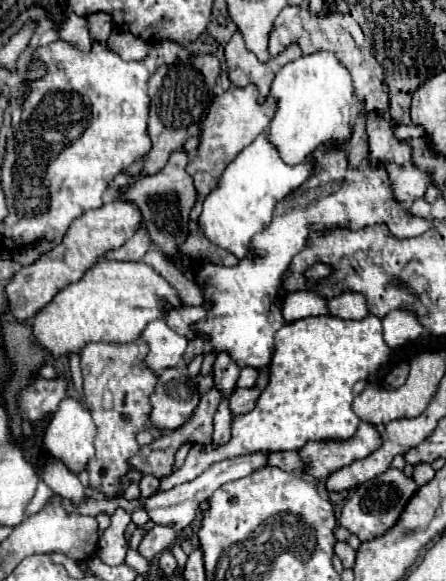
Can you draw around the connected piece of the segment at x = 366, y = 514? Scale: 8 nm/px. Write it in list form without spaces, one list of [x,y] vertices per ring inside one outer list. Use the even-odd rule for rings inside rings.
[[[388,468],[384,474],[376,476],[374,480],[360,484],[352,496],[346,500],[344,508],[342,508],[342,516],[340,516],[340,524],[354,536],[360,538],[360,542],[368,542],[374,540],[376,536],[384,536],[384,532],[388,532],[388,528],[396,526],[396,520],[402,516],[404,508],[408,506],[408,500],[412,500],[412,496],[418,492],[418,484],[414,482],[414,478],[404,476],[402,470],[398,468]]]

